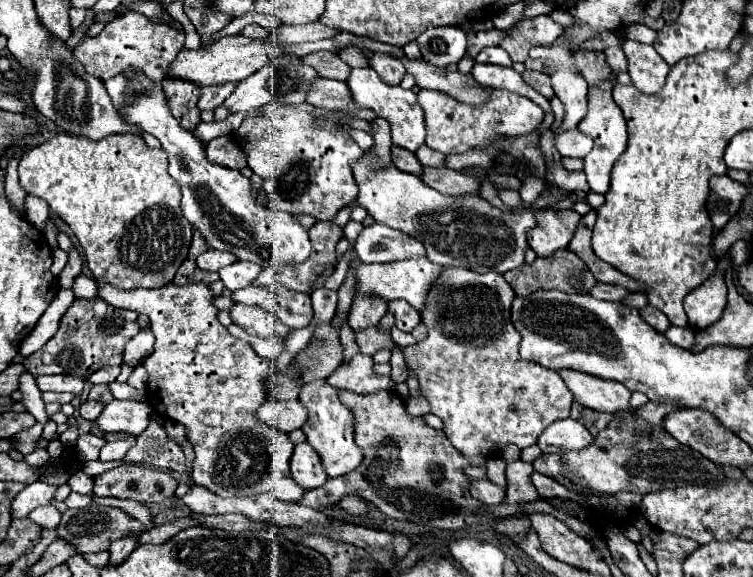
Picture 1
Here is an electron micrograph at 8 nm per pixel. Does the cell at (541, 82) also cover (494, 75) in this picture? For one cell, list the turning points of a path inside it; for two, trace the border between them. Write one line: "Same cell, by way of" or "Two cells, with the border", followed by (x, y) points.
Two cells, with the border (521, 74), (523, 80), (529, 86), (532, 86), (550, 101)

